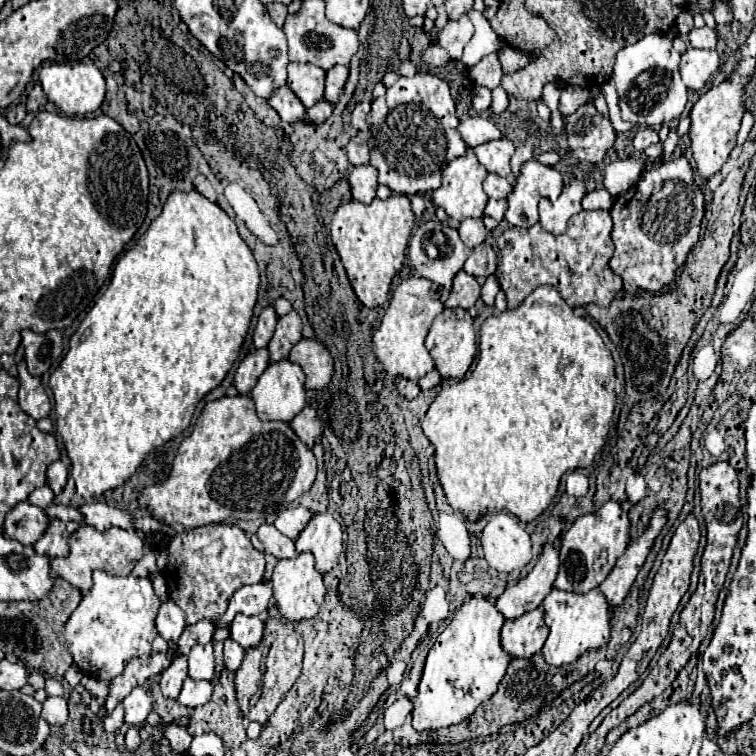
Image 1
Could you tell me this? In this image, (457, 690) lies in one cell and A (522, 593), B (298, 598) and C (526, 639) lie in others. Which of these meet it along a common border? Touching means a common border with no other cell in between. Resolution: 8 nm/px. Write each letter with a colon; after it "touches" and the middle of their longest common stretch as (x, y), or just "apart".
A: touches (499, 611)
B: apart
C: touches (500, 641)

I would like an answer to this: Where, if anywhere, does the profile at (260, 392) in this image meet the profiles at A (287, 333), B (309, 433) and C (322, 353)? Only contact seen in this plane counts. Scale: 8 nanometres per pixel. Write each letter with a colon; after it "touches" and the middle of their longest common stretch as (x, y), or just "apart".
A: touches (278, 360)
B: touches (297, 413)
C: touches (302, 371)

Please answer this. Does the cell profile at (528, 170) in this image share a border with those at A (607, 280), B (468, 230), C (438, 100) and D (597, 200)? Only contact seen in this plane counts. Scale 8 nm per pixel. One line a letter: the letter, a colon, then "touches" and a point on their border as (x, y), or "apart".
A: touches (523, 227)
B: apart
C: apart
D: apart

